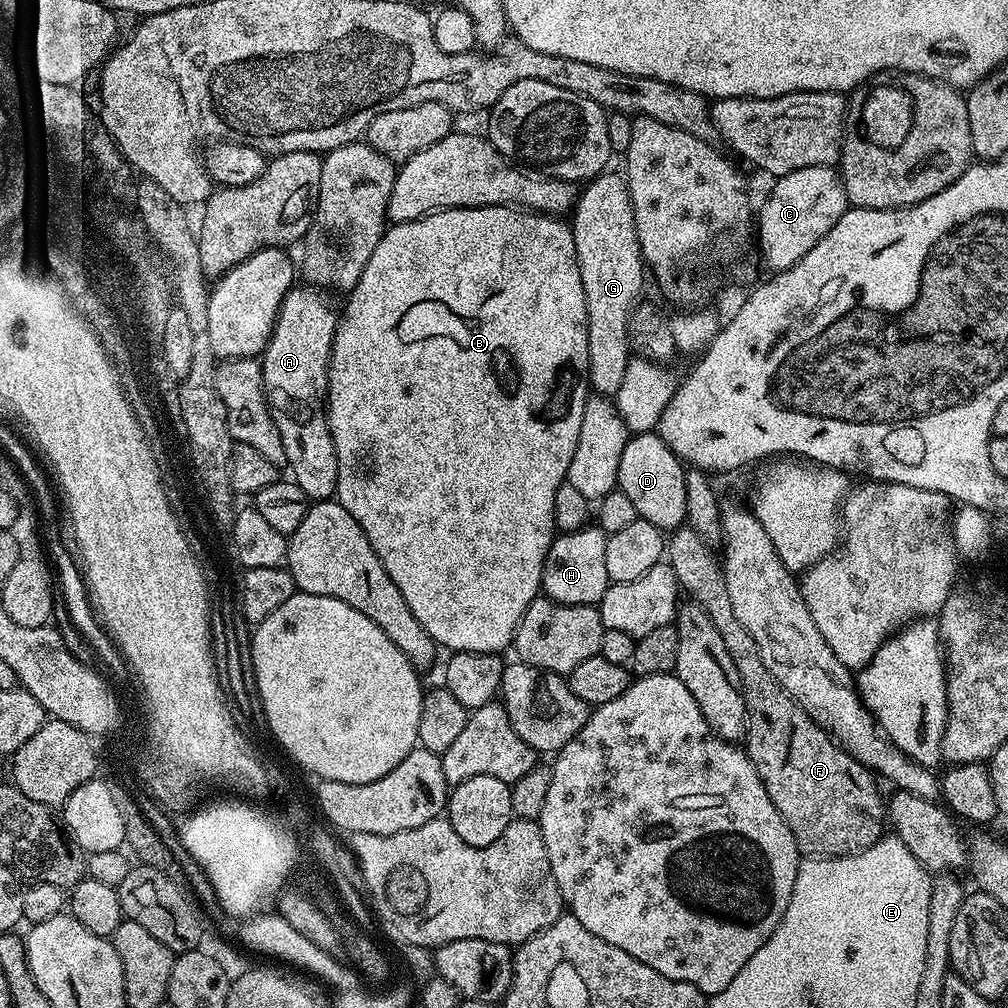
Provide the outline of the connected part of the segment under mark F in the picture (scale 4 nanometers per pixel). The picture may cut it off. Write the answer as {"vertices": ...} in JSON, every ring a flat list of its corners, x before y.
{"vertices":[[687,526,675,529,666,540,666,560,672,565,676,580,687,595,688,592,692,595,689,596,691,603,706,610,718,634,722,634,726,650,730,650,730,662,734,662,734,670,738,670,738,687,744,696,748,715,746,751,754,770,758,770,758,778,762,778,762,786,766,786,766,794,770,794,770,802,774,802,778,814,782,814,786,826,790,826,790,834,794,834,794,842,801,853,815,854,820,858,852,856,855,852,874,846,886,832,886,804,882,796,880,800,880,792,876,789,877,777,848,755,819,724,814,723,774,678,774,674,766,670,766,662,762,662,762,654,758,654,758,642,750,638,746,626,738,622,738,617,730,607,724,570,717,553,715,556,712,552,715,552,713,545,707,544,695,530]]}

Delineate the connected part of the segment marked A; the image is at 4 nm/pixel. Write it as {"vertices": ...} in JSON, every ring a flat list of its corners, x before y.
{"vertices":[[307,282,299,286,293,286,286,294,286,298,280,307,280,313,276,316,276,325,272,327,272,337,264,347,262,353,262,363,264,366,264,396,268,400,268,406,272,409,272,417,278,426,278,434,282,434,282,450,286,450,286,468,290,470,291,479,300,489,305,492,309,501,331,500,336,494,336,483,338,482,338,454,334,450,334,438,328,429,328,409,326,407,326,397,328,394,328,363,332,357,332,343,336,337,336,325,338,323,338,308,332,305,332,300,327,296,329,293,323,287,313,286]]}

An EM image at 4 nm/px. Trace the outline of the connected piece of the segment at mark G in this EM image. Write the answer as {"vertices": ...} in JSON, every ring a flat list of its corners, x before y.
{"vertices":[[605,170,593,176,583,185,574,207,571,209,570,227,574,238,576,261,582,274,582,286,586,294,586,314,588,315,588,382,593,393,603,397,615,397,626,366,630,359,630,321,637,304,641,303,640,291,644,288,646,265,640,255,640,243,636,233,636,219,632,209,632,199,628,193,628,182,623,175,613,170]]}

